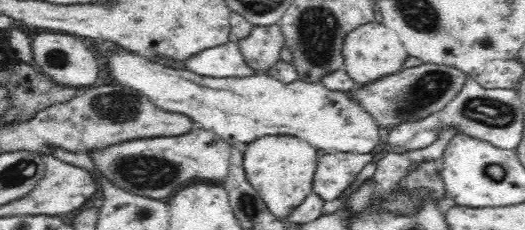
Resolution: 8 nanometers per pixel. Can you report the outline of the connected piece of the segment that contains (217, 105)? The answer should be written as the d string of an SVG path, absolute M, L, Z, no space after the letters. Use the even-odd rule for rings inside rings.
M123 48L117 53L111 53L109 57L101 55L101 59L105 59L105 65L115 82L136 89L165 111L187 116L197 128L213 132L231 145L236 141L248 144L257 138L273 134L298 137L310 143L315 149L322 149L327 153L339 151L377 156L375 149L381 145L378 125L364 105L361 105L359 99L355 97L354 91L330 90L322 82L306 82L302 79L282 82L265 73L243 77L240 75L237 77L200 76L187 68L176 69L158 62L153 63L147 56L137 55L129 50L123 51Z

